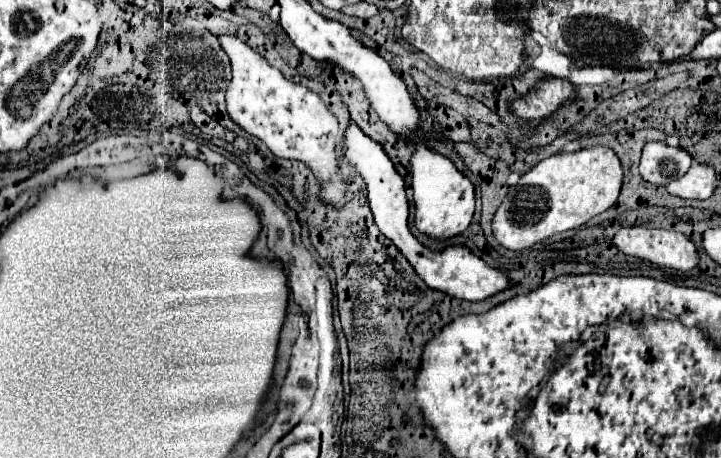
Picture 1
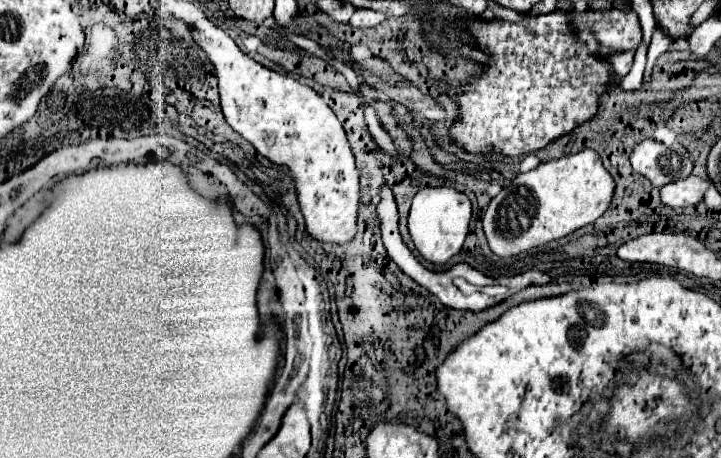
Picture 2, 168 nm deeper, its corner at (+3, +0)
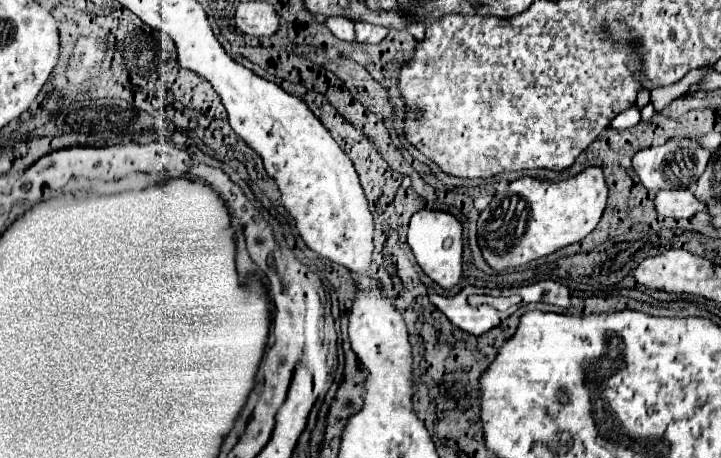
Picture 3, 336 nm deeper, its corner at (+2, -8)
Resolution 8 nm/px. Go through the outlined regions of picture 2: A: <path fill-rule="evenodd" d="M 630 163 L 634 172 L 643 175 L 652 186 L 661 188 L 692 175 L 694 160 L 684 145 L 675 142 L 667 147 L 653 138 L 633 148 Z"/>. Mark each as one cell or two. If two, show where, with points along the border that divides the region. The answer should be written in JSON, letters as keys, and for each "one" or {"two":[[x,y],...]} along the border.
{"A":"one"}

